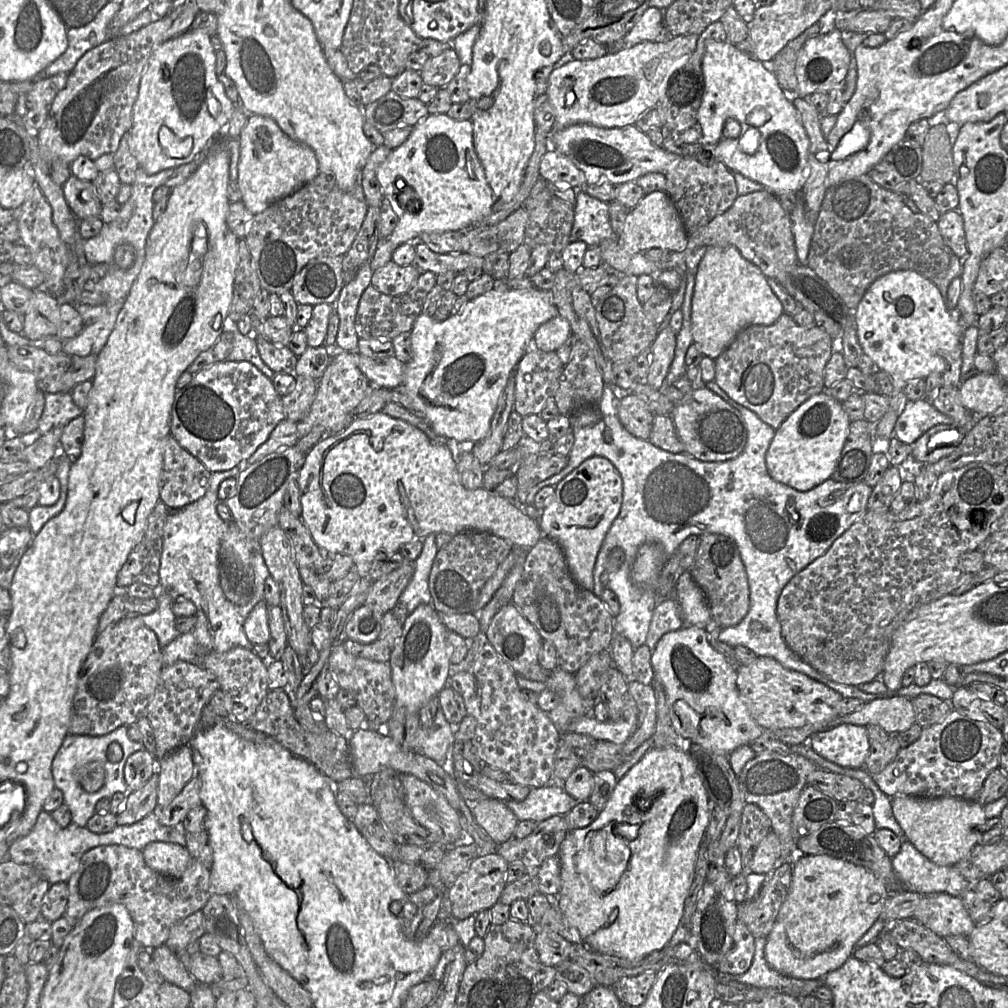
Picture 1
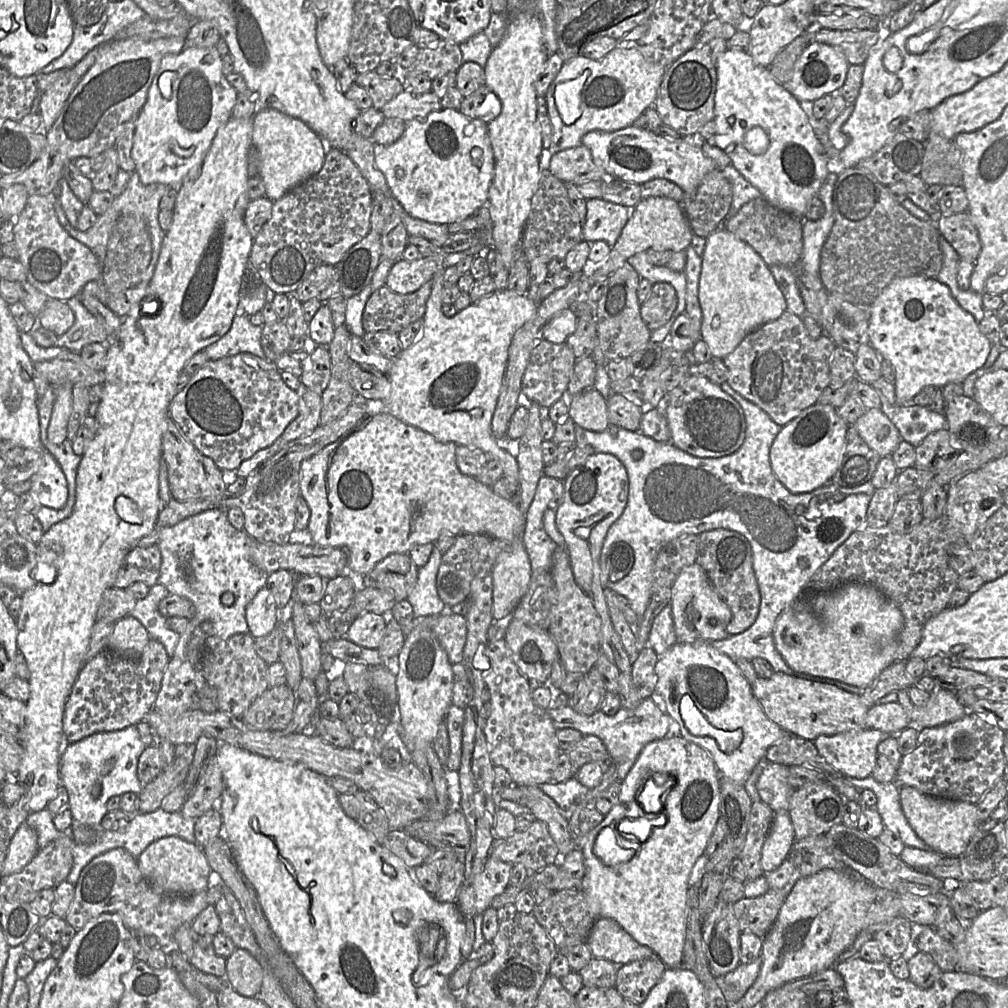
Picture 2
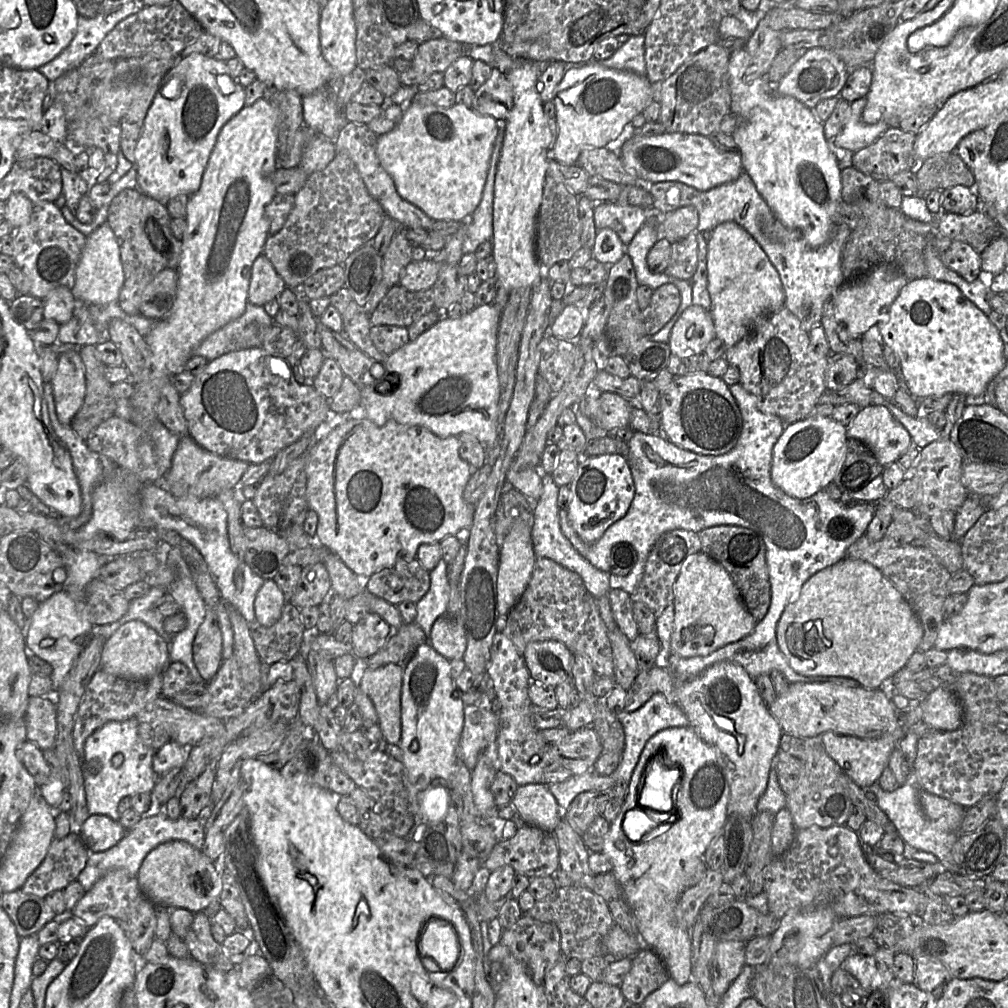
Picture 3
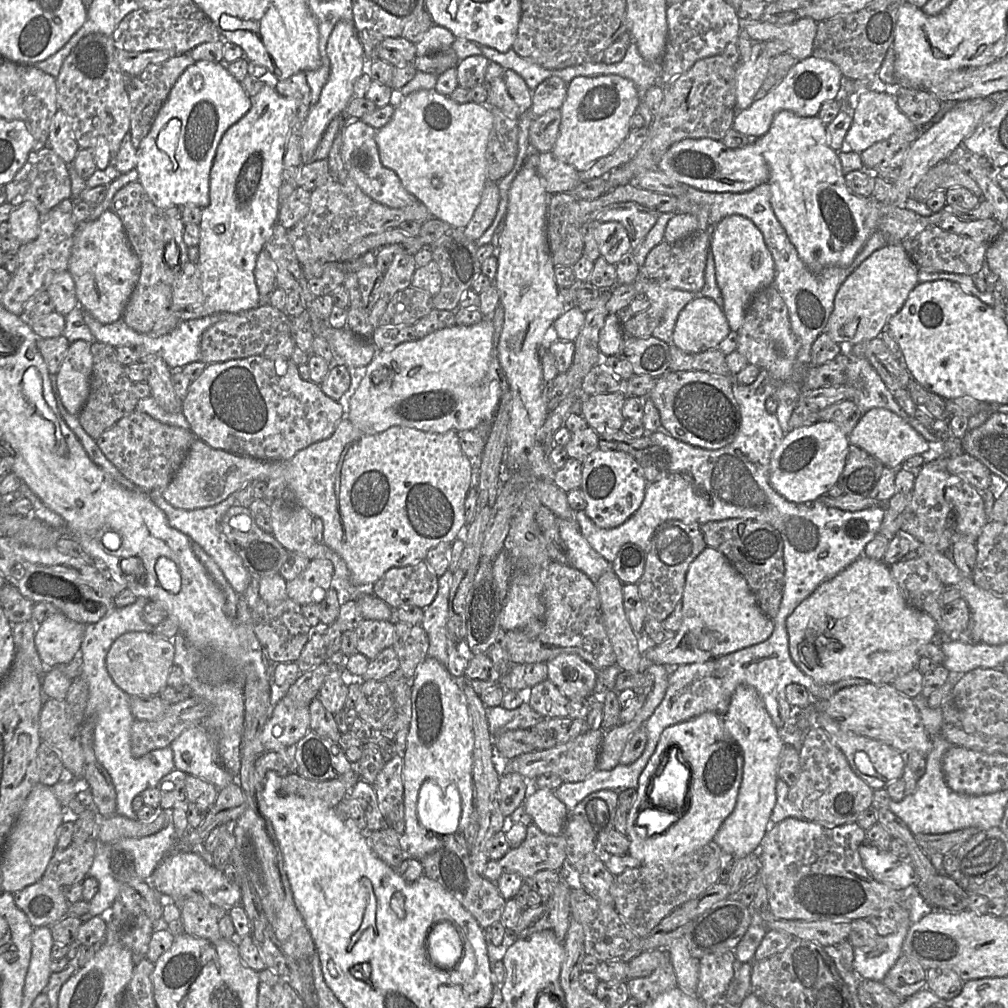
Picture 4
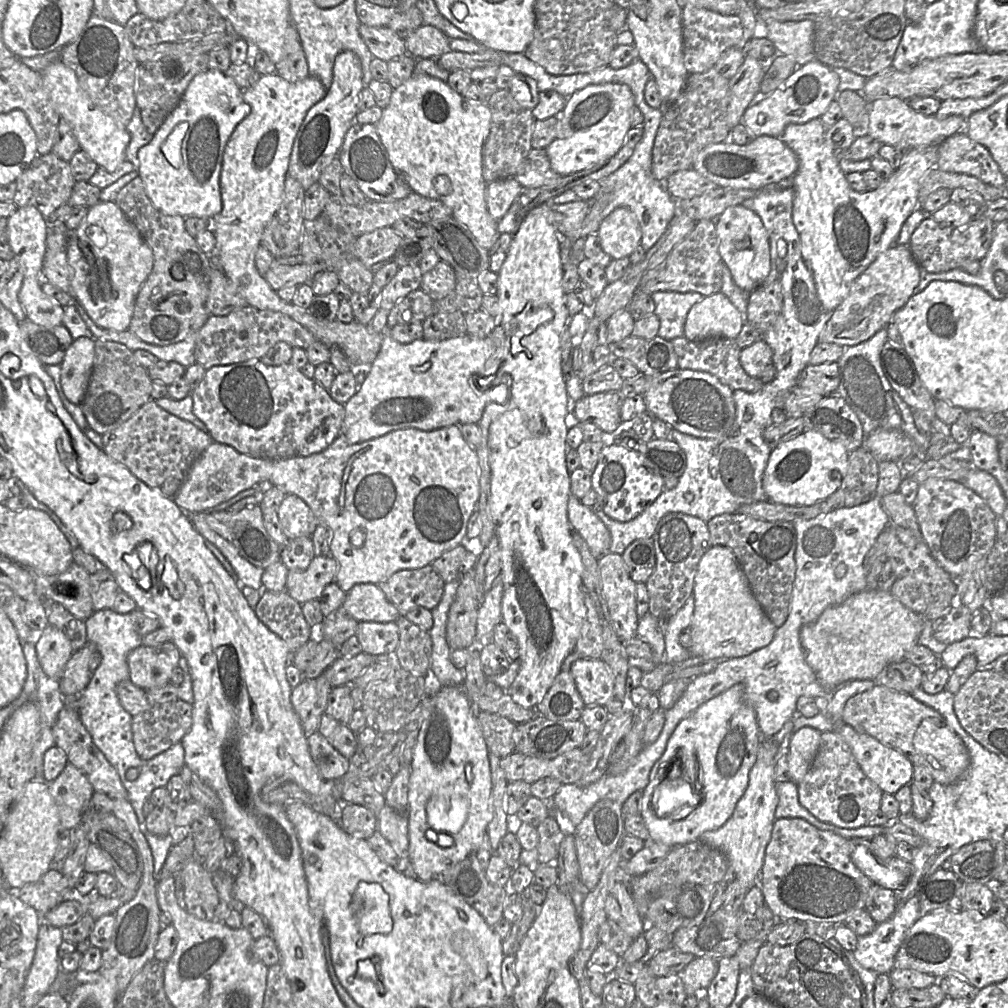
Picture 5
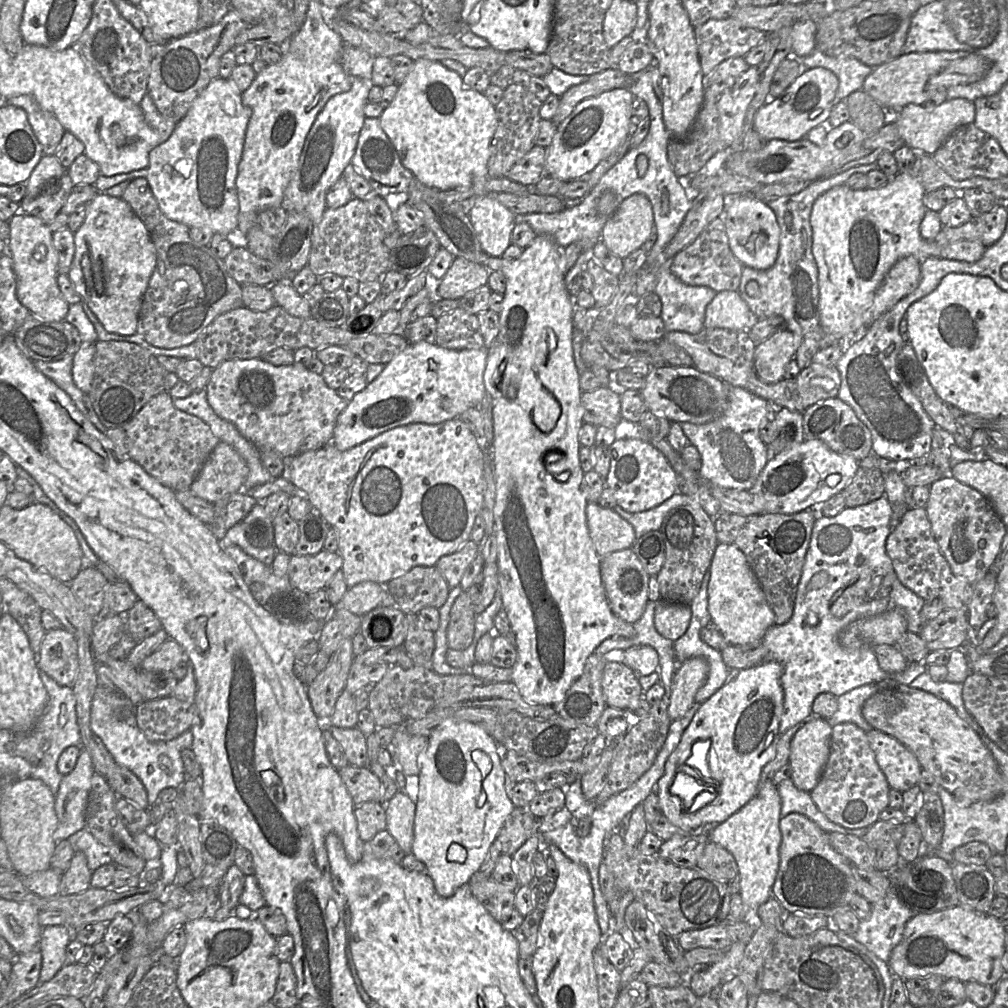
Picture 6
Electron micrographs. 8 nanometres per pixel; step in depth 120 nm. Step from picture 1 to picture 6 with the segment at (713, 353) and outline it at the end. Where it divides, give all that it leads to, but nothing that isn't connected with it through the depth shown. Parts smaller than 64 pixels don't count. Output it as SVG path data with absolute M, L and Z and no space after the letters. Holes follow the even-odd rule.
M751 195L733 196L728 199L722 219L729 248L744 267L767 270L773 266L779 251L780 227L766 201Z

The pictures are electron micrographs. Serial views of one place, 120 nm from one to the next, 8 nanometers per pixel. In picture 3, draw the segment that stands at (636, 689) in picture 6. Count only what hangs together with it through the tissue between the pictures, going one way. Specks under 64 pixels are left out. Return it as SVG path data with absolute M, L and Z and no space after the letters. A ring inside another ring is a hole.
M559 641L531 642L521 656L535 683L556 687L571 678L573 653Z

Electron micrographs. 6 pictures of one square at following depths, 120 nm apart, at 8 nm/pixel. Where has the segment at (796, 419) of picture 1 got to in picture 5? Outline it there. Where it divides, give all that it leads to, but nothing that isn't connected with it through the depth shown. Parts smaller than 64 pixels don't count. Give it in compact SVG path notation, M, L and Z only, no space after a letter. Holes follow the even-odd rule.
M805 430L772 449L762 478L765 500L789 506L810 506L837 491L848 469L849 452L840 442Z

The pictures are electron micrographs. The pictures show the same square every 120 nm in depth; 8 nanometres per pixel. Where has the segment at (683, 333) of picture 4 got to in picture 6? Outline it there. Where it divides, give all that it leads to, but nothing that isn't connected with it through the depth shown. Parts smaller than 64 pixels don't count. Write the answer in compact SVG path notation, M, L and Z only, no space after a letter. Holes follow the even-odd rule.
M738 291L716 293L705 310L704 328L748 330L758 319L741 299Z

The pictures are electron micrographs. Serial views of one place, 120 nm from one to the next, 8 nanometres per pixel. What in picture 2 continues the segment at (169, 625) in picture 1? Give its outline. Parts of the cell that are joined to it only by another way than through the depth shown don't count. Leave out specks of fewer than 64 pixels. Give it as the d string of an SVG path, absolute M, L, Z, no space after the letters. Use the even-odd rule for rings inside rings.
M157 583L151 587L144 599L137 601L135 608L129 615L139 620L151 638L162 643L167 654L172 658L180 634L169 627L168 619L159 611L160 602L169 595L170 592L167 588L161 583Z

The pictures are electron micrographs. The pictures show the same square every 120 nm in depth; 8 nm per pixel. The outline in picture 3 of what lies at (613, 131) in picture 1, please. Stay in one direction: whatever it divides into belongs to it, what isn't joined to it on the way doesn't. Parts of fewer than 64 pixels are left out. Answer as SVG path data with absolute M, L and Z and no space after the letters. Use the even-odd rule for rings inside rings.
M674 132L632 136L622 144L619 154L623 163L647 182L676 181L700 191L732 182L744 171L739 151L722 152L708 137L698 134ZM693 206L680 207L663 215L662 222L656 221L658 240L666 239L673 244L696 232L698 212Z

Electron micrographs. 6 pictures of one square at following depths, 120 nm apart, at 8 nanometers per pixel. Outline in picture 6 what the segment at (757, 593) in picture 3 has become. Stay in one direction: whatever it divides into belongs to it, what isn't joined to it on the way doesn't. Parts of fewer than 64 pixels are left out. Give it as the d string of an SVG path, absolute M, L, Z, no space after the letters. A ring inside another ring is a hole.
M807 509L794 514L750 516L720 513L714 518L717 542L735 545L744 553L774 613L775 625L785 624L792 616L797 585L809 547L813 525L817 518L815 509Z

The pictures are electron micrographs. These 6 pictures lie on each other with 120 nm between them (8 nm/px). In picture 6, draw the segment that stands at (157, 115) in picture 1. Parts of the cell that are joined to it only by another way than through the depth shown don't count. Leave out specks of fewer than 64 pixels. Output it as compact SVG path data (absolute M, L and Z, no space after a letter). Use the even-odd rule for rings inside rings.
M220 76L215 78L193 101L169 138L150 151L146 179L159 209L168 219L188 227L207 228L223 236L237 228L239 201L235 181L247 124L252 114L251 108L242 103L241 93L230 79ZM184 158L192 160L192 169L188 177L184 177L174 167L176 162Z

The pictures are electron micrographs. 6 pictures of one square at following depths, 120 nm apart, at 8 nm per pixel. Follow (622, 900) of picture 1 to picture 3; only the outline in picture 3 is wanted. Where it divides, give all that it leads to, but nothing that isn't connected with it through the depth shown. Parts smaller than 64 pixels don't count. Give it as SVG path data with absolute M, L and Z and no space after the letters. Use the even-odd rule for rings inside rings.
M671 727L664 729L647 741L629 782L629 792L625 803L616 819L610 823L610 829L604 838L604 846L601 853L606 855L612 862L613 869L611 872L622 886L625 897L632 908L642 942L657 953L664 962L670 977L680 985L692 980L693 957L691 929L678 926L675 921L675 908L687 887L687 881L699 862L703 860L707 848L717 835L721 834L724 823L727 820L731 781L731 764L727 763L721 752L715 746L706 743L692 727ZM660 757L665 760L665 764L668 766L677 767L680 765L685 771L682 787L675 799L678 806L678 813L675 814L677 819L669 830L662 835L647 842L632 842L624 832L624 819L633 810L641 810L645 814L652 814L652 812L645 811L641 808L640 796L642 788L645 786L650 766L652 768L652 764L656 764Z

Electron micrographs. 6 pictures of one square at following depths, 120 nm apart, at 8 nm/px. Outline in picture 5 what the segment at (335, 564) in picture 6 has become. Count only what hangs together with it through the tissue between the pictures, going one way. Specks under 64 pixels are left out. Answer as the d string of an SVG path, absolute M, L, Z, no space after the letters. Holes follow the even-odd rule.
M315 556L309 566L301 571L288 570L285 591L301 605L319 599L327 585L334 581L338 562L332 556Z

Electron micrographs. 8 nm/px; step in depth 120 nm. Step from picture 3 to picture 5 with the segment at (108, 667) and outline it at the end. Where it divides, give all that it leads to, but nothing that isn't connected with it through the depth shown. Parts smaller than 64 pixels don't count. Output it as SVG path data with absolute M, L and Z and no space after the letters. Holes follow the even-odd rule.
M173 642L159 646L140 645L127 657L129 680L146 691L162 687L170 682L181 656Z

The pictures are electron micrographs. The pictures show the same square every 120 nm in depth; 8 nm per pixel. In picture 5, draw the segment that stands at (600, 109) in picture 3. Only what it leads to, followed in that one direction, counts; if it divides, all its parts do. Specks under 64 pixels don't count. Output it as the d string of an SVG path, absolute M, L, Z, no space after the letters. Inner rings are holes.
M621 83L589 85L566 99L559 114L555 139L545 149L551 168L566 176L593 167L614 156L630 129L634 97L629 86Z

